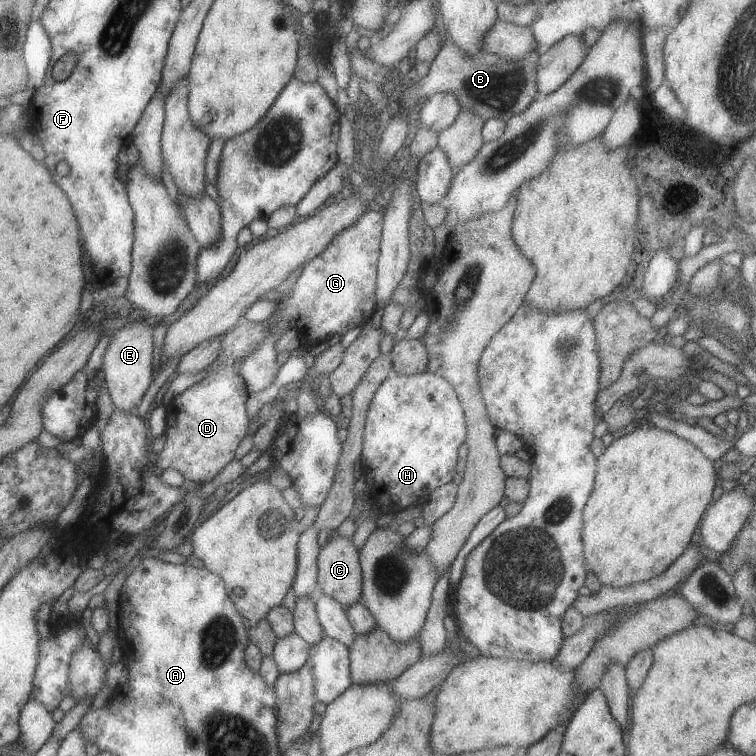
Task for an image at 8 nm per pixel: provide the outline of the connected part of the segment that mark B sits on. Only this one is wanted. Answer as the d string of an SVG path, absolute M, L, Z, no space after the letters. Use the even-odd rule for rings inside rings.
M446 30L444 44L440 48L438 56L434 58L434 62L430 64L430 72L418 84L407 84L405 86L407 96L405 100L400 102L400 107L408 108L408 111L410 111L412 108L418 106L415 101L416 99L428 98L428 96L432 96L435 93L452 92L458 98L462 110L472 110L474 114L478 114L485 122L492 118L500 118L500 120L508 121L512 116L526 110L535 99L538 99L536 66L538 66L538 58L541 56L542 51L543 49L538 46L528 56L524 56L520 60L508 60L508 58L502 58L486 51L476 52L476 54L469 57L468 52L460 52L460 48L456 48L456 44L452 44L452 38L448 36Z

